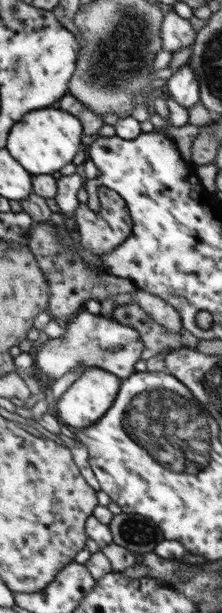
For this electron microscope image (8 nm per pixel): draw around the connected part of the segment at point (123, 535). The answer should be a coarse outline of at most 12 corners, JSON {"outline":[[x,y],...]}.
{"outline":[[115,514],[112,542],[134,554],[152,552],[164,539],[152,520]]}

